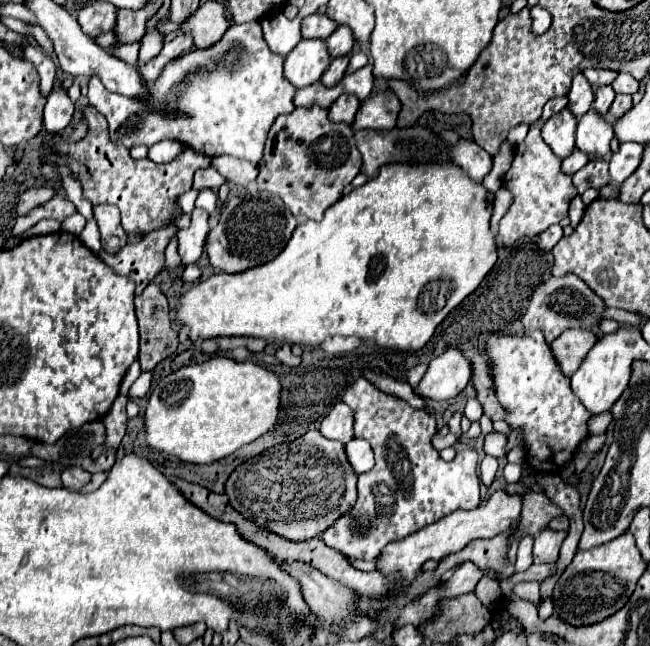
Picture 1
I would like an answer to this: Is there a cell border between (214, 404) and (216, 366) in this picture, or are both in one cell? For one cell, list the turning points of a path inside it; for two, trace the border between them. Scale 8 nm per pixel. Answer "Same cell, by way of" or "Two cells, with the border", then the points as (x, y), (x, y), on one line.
Same cell, by way of (204, 386)

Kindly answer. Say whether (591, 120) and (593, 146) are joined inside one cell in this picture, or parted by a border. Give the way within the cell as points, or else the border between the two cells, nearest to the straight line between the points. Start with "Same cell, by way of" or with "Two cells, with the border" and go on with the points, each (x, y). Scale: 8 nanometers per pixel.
Same cell, by way of (592, 134)

